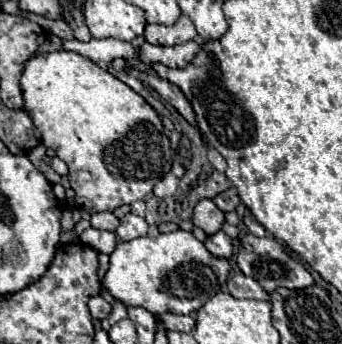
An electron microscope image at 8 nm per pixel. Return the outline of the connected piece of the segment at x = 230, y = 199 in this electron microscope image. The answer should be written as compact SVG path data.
M230 187L230 189L226 189L224 193L220 193L218 197L214 197L214 203L218 205L218 209L220 209L220 211L228 213L228 211L234 211L234 209L238 207L240 199L238 199L236 189L234 189L234 187Z

